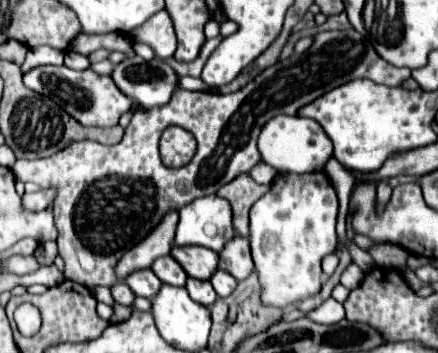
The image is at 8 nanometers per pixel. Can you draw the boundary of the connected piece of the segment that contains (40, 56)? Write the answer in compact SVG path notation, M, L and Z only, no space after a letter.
M40 46L34 50L28 50L28 58L25 58L24 64L21 66L22 73L26 73L30 68L38 68L38 66L61 66L64 64L65 52L50 48L50 46Z

